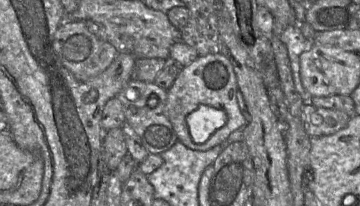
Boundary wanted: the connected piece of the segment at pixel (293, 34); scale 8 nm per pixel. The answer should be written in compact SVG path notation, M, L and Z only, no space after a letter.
M300 23L287 26L280 38L288 50L295 87L303 97L304 104L309 103L308 100L311 96L305 91L300 77L300 55L308 48L310 43L303 35Z

